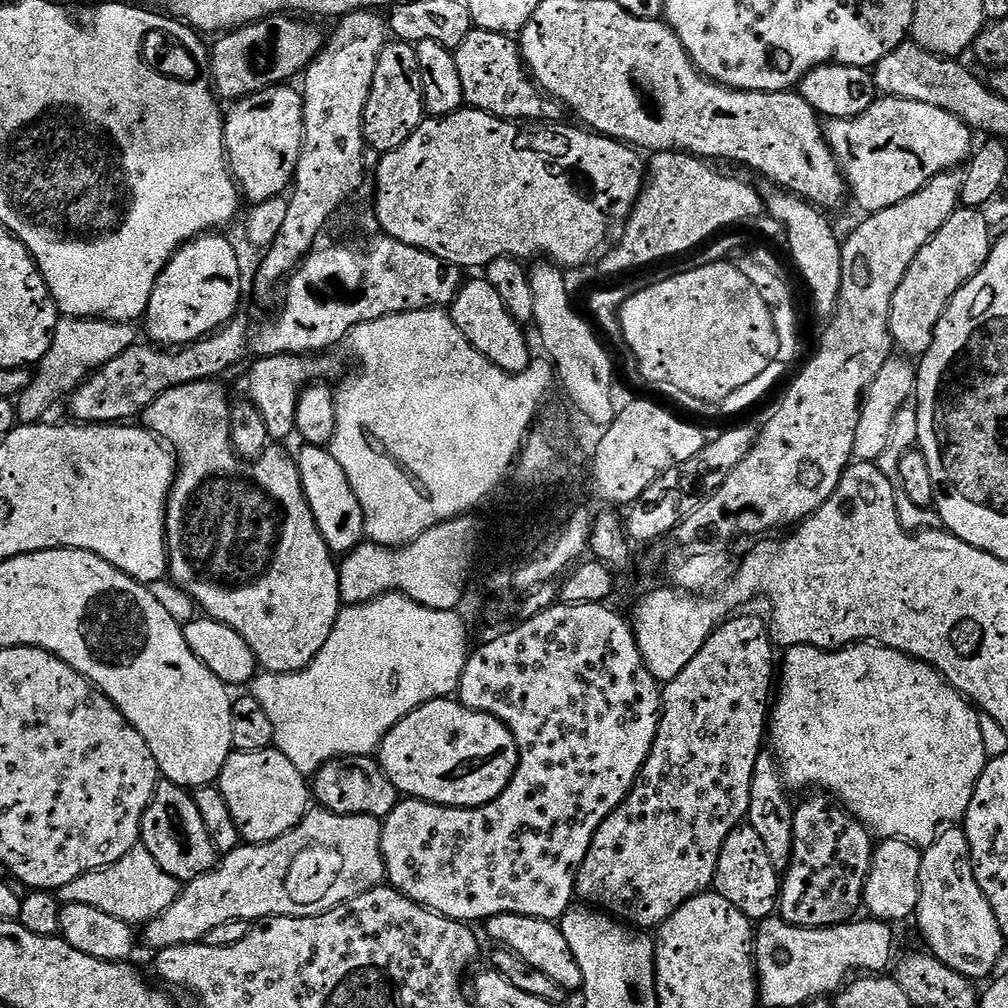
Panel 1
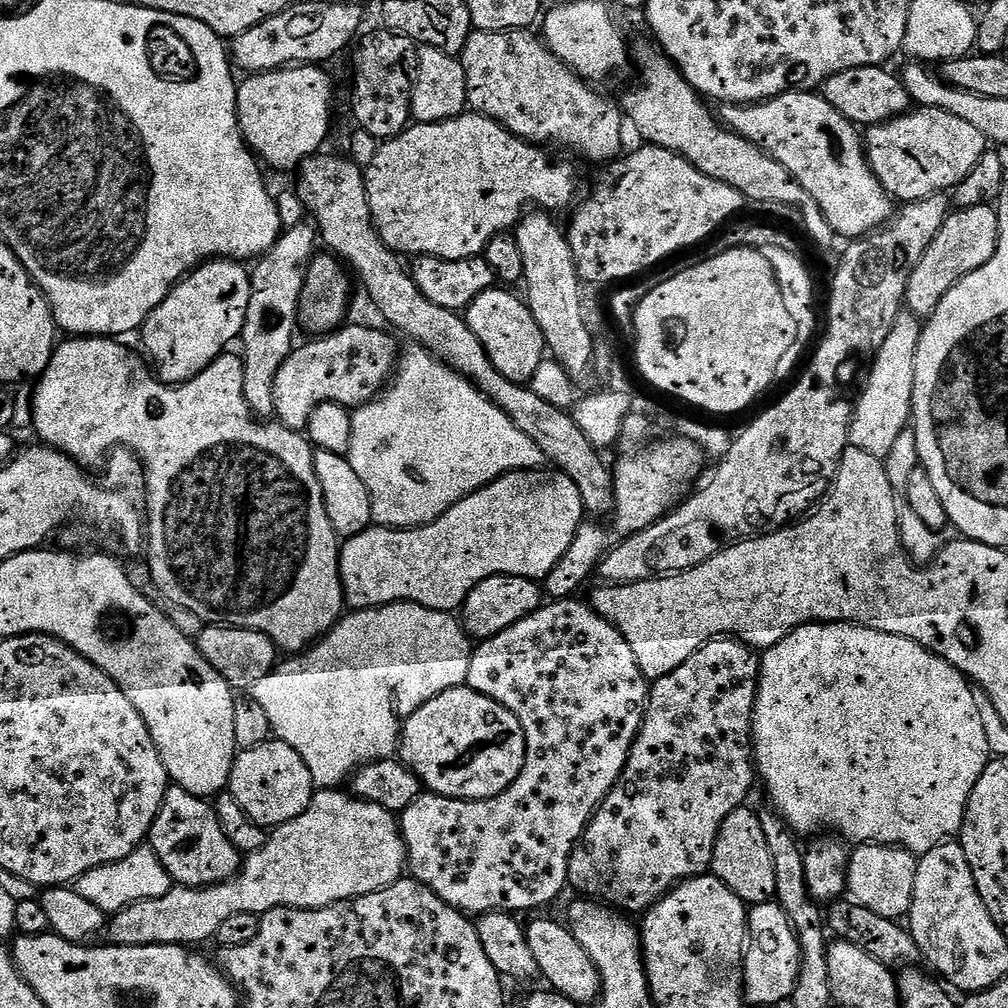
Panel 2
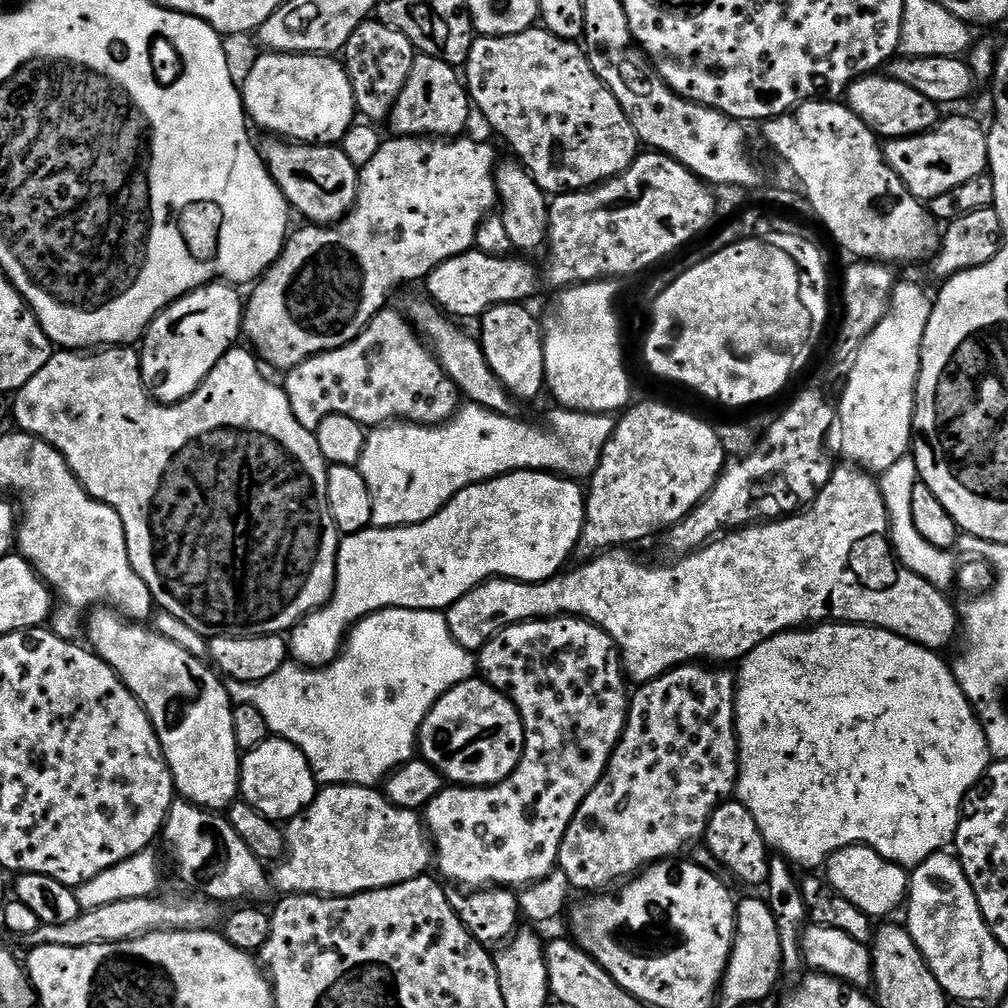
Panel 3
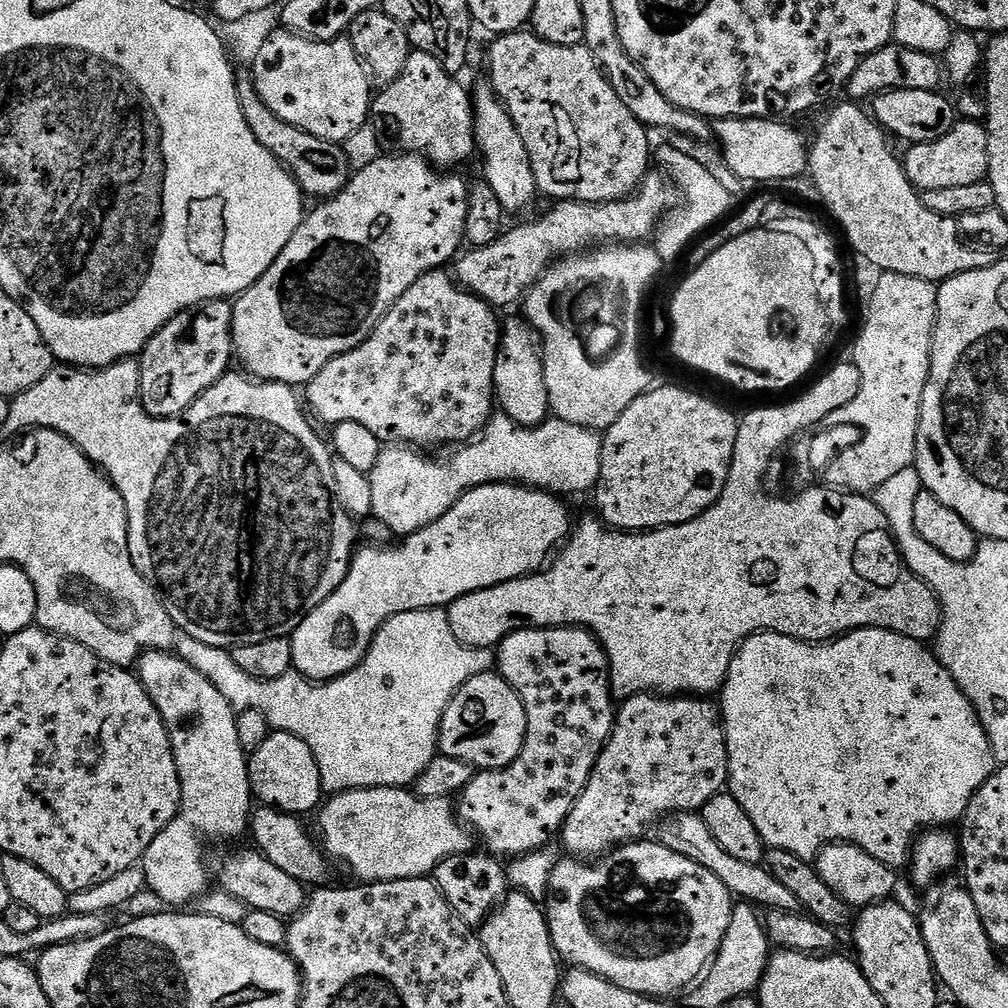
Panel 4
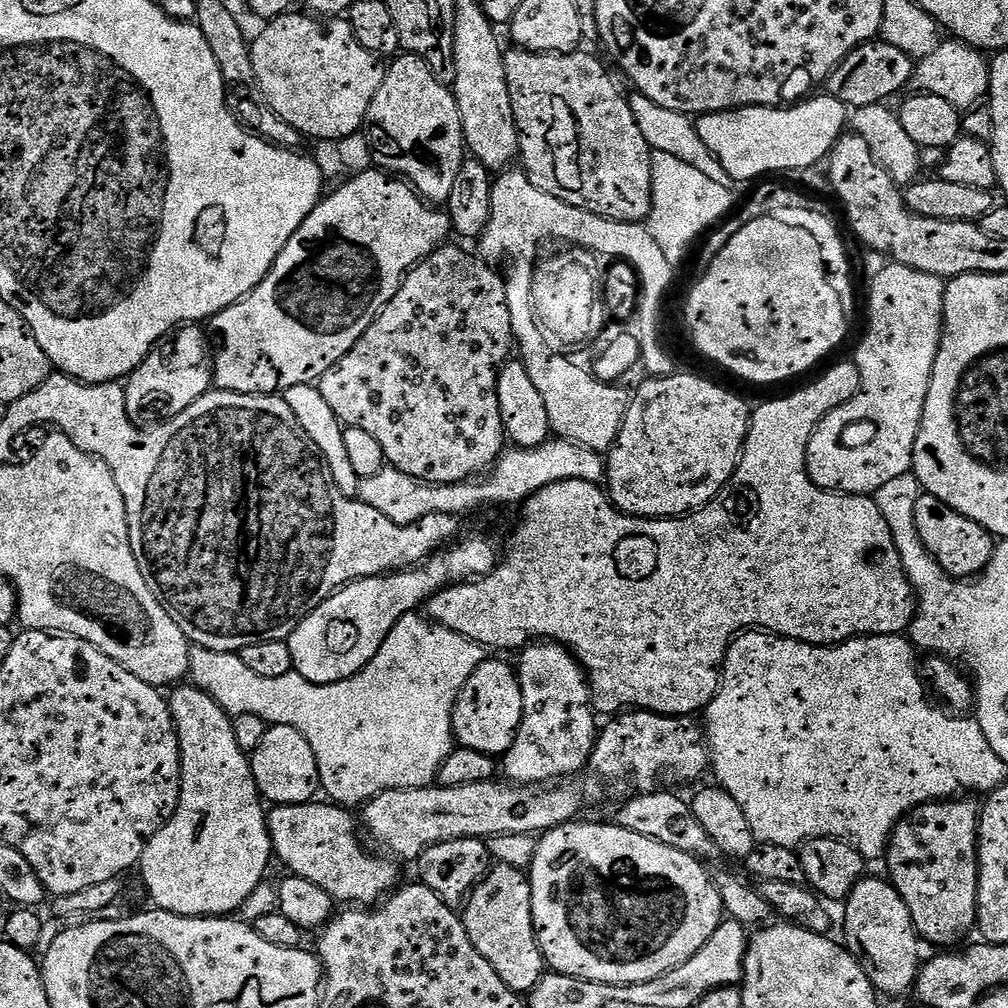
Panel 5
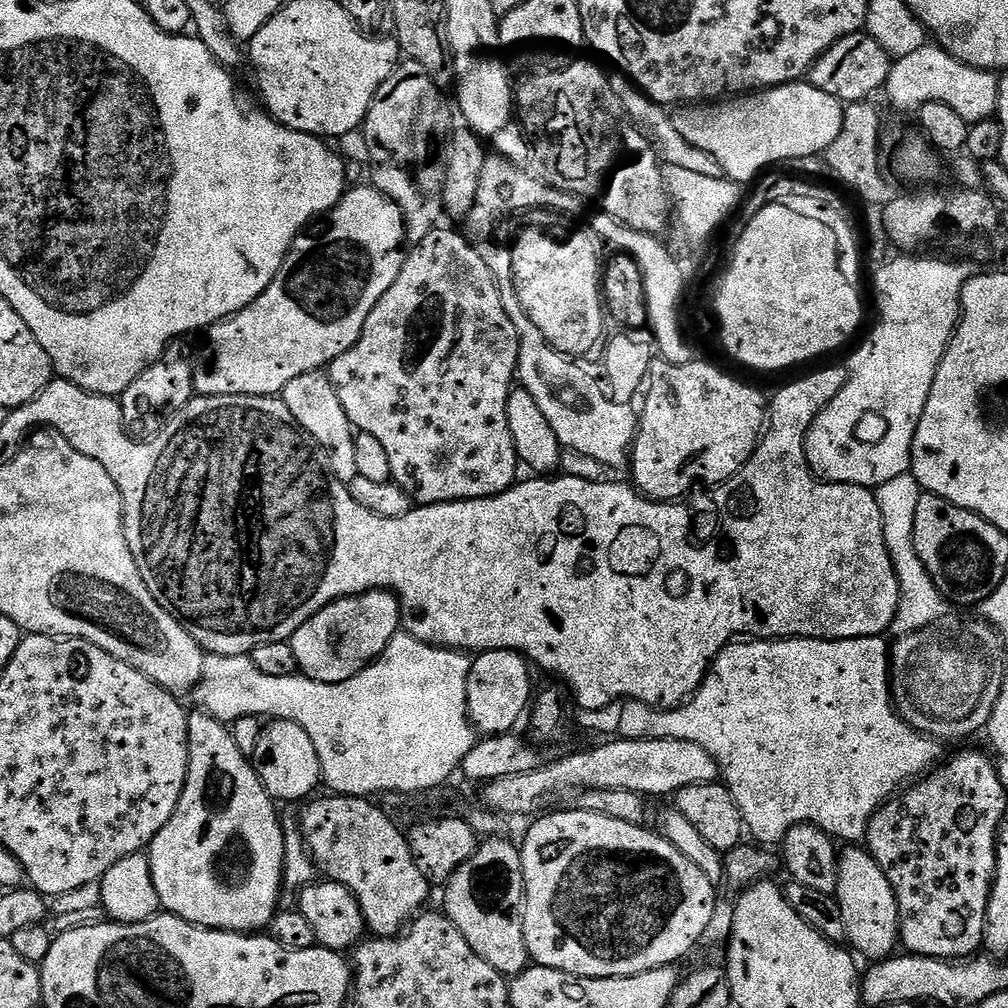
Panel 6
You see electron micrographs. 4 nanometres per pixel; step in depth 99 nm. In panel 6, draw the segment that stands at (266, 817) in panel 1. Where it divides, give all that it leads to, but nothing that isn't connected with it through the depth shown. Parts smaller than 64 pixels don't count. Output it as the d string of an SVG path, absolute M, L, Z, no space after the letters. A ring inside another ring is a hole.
M269 719L264 724L262 734L258 738L258 746L250 757L262 786L268 791L273 801L300 800L304 802L313 795L316 787L321 787L322 777L318 754L314 750L314 742L310 742L310 734L289 720Z

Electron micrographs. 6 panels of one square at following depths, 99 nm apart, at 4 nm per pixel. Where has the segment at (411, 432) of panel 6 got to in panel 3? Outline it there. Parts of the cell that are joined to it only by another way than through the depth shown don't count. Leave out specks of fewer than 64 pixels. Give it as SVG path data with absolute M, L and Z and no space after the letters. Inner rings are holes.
M391 310L379 312L364 327L362 334L358 334L358 338L354 338L346 346L320 352L317 356L303 360L298 366L287 369L285 376L288 377L282 380L282 387L290 398L290 410L294 410L294 418L298 418L302 426L313 430L319 426L322 418L330 418L330 414L346 414L346 418L354 418L354 422L363 424L368 430L389 422L439 426L447 424L462 404L456 383L444 373L427 344L412 327L407 315L400 313L399 316Z

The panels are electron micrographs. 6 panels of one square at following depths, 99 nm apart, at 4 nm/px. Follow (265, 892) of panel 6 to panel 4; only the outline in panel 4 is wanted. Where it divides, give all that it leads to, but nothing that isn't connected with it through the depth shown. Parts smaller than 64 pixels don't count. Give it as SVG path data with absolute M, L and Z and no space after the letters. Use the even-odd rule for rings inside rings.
M171 651L163 652L145 652L138 661L138 675L142 686L146 690L146 694L150 694L150 698L154 702L154 706L158 710L158 714L162 714L162 722L168 731L168 737L172 743L172 753L174 754L174 762L178 770L178 778L180 779L180 810L176 817L170 821L162 830L162 834L158 834L158 838L154 838L154 842L150 842L150 846L144 851L142 867L144 870L144 883L160 900L165 900L168 906L188 906L191 900L196 900L208 888L208 868L204 865L204 860L200 855L203 854L204 840L236 840L240 835L247 833L250 828L250 817L254 811L254 797L252 787L250 786L250 778L248 777L248 756L242 750L242 746L238 746L238 726L236 725L236 709L230 706L230 702L226 702L226 698L222 698L222 694L218 694L218 690L214 690L214 685L206 678L202 678L202 674L198 674L198 670L194 670L194 666L187 664L180 655L173 654Z

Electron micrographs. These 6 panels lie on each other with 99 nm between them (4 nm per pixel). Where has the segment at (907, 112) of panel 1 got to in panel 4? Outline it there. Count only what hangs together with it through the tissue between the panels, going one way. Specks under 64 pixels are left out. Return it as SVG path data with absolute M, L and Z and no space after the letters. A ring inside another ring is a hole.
M961 119L945 136L934 142L914 144L907 149L908 153L902 156L904 172L908 181L921 193L930 190L950 190L951 188L977 187L976 183L983 181L988 175L988 129L983 123L975 120Z

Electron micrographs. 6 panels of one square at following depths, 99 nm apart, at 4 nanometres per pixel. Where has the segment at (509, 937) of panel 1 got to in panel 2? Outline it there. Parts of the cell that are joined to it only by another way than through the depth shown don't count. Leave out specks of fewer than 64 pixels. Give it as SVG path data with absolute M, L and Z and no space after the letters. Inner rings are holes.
M536 920L527 925L528 945L538 962L540 976L548 979L547 987L570 998L577 1006L591 1005L600 995L600 975L592 959L582 950L582 942L574 938L572 929L556 920Z

